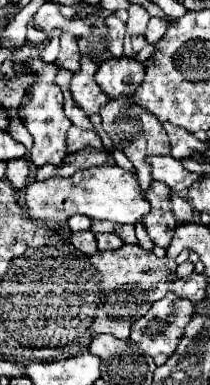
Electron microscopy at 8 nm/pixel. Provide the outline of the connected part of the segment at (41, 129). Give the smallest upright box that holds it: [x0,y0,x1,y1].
[18,59,72,167]

